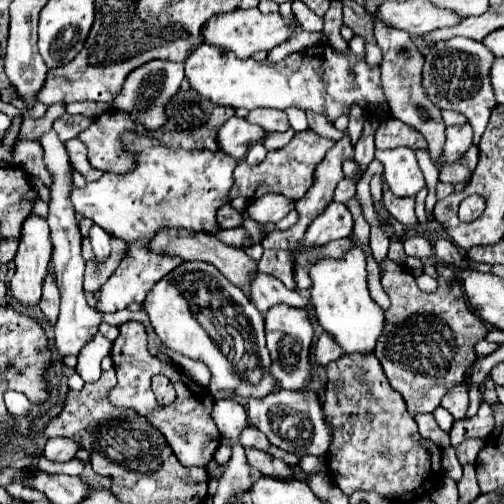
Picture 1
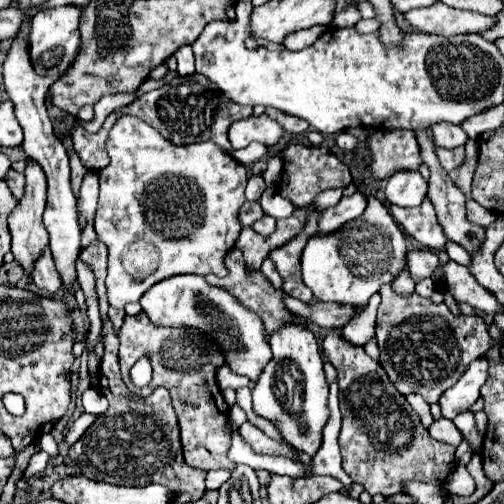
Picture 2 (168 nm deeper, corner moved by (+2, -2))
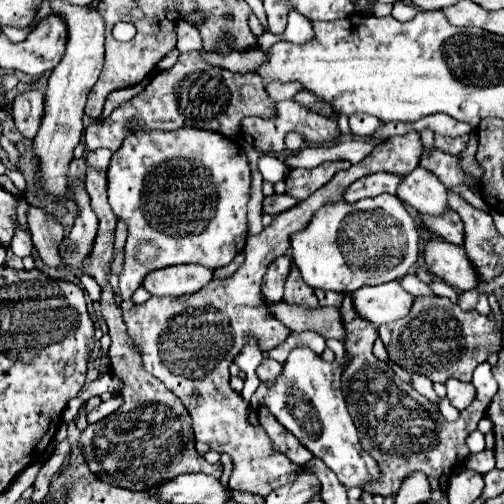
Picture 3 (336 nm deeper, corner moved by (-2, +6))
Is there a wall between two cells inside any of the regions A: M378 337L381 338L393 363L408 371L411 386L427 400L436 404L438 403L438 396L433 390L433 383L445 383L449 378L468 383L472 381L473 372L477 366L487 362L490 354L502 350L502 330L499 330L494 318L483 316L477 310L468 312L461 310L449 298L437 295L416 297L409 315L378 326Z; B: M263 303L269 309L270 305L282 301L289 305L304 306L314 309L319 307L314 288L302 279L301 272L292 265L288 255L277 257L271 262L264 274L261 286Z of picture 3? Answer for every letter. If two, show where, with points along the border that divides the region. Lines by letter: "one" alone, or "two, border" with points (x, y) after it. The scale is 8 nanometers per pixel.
A: two, border (408, 371), (417, 370), (434, 382)
B: two, border (292, 265), (284, 281), (283, 300)

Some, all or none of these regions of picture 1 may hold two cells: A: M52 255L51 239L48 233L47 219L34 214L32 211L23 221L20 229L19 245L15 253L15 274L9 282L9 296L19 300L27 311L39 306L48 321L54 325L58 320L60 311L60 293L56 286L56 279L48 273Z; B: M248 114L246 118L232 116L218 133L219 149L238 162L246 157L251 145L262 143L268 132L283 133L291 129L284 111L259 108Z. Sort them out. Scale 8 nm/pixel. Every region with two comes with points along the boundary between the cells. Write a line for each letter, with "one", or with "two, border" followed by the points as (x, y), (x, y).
A: two, border (48, 273), (41, 282), (38, 305)
B: two, border (246, 118), (248, 121), (254, 122), (268, 131)

